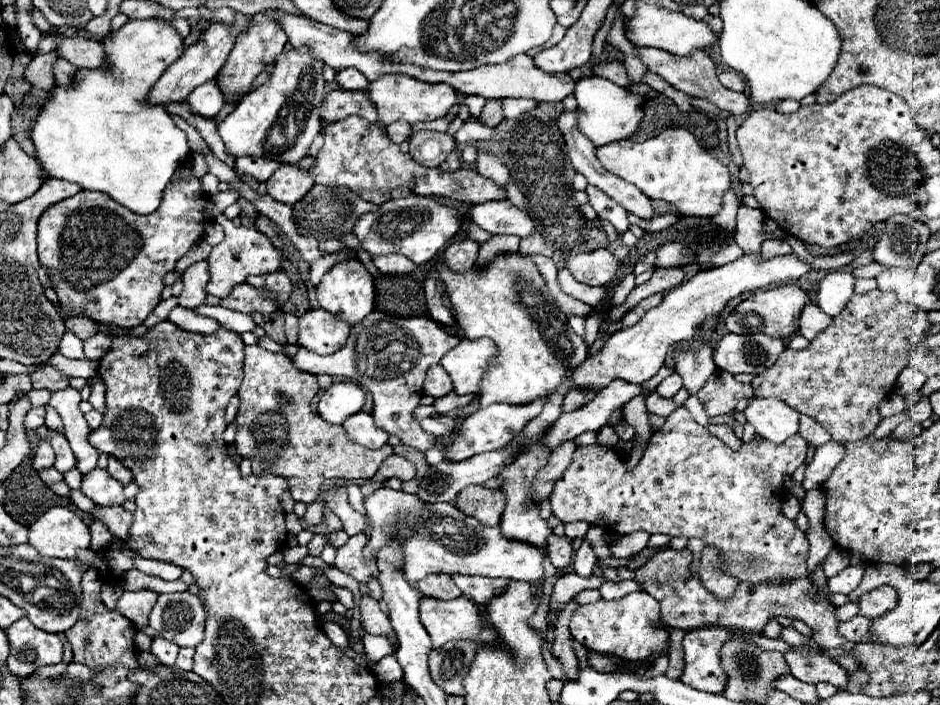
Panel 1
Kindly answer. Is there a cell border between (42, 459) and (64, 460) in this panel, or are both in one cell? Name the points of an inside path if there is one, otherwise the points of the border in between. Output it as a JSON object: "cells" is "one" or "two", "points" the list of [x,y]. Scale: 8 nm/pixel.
{"cells":"two","points":[[53,466],[55,464],[55,452],[51,447],[51,439],[53,439],[54,436],[59,435]]}

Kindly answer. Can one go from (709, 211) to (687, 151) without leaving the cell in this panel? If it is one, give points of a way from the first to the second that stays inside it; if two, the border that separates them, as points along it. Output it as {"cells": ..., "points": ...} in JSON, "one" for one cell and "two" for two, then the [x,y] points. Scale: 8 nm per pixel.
{"cells":"one","points":[[704,206]]}

